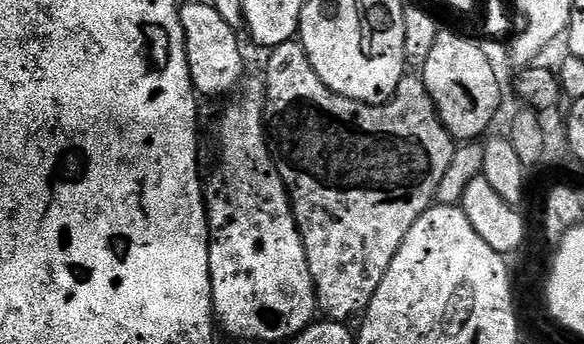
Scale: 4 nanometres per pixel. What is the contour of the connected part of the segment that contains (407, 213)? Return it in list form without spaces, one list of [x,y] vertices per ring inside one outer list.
[[[296,39],[283,42],[279,47],[272,49],[268,53],[269,61],[265,64],[265,76],[263,75],[263,91],[265,94],[265,134],[269,138],[269,149],[273,151],[273,160],[277,163],[279,174],[283,178],[283,182],[289,191],[289,200],[293,204],[293,213],[297,219],[297,229],[301,231],[303,238],[303,246],[307,250],[307,266],[311,266],[311,278],[315,282],[315,290],[317,291],[317,307],[320,315],[327,320],[336,320],[338,322],[349,322],[349,319],[360,317],[364,313],[365,307],[369,305],[371,300],[375,298],[375,292],[379,290],[379,282],[383,282],[383,274],[387,274],[387,266],[391,266],[391,258],[395,258],[395,254],[399,250],[399,246],[403,246],[403,238],[407,238],[407,234],[411,230],[411,226],[415,226],[415,222],[419,219],[427,209],[434,207],[437,191],[439,190],[439,182],[443,182],[443,174],[447,174],[447,166],[451,166],[451,158],[455,151],[455,138],[443,126],[443,122],[437,113],[435,102],[431,98],[431,94],[427,90],[424,80],[417,74],[406,74],[401,80],[401,85],[397,88],[397,93],[387,101],[386,104],[364,104],[363,102],[355,102],[351,98],[343,98],[343,94],[335,94],[335,90],[331,90],[323,82],[323,78],[319,78],[319,74],[315,74],[315,70],[311,66],[311,62],[307,58],[307,50]]]

